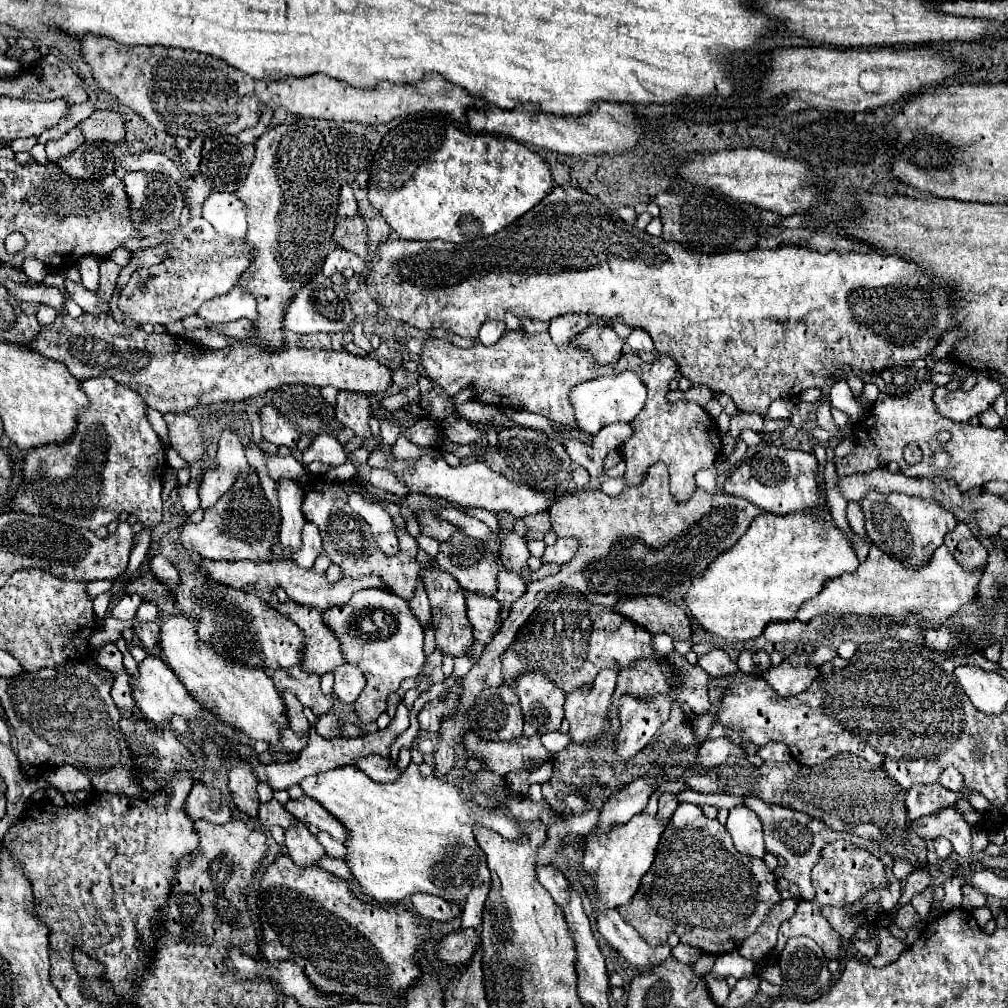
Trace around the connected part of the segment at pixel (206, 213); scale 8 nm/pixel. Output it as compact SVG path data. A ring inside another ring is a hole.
M213 192L203 202L201 216L215 228L219 236L227 236L231 240L243 240L247 230L245 206L237 200L235 194L229 192Z

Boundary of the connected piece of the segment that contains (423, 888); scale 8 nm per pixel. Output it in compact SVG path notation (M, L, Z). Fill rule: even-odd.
M413 762L393 784L373 782L357 766L341 766L323 774L303 778L299 788L303 790L305 796L319 802L331 816L335 816L347 828L349 838L345 840L345 848L347 848L345 862L351 870L351 876L359 884L361 894L373 898L379 904L401 902L403 898L413 896L417 892L429 892L461 904L473 886L491 882L485 854L477 846L473 836L475 822L499 830L499 834L509 840L517 840L521 834L513 820L503 818L499 810L489 810L475 804L469 796L459 794L459 788L455 784L449 784L435 776L421 778L419 766Z

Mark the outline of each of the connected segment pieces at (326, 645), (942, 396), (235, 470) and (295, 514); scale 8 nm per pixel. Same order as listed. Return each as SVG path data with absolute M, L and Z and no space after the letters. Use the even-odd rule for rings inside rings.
M295 602L279 604L277 610L279 614L287 616L303 630L303 636L305 636L303 660L299 664L303 672L323 676L327 672L333 672L337 666L345 664L345 660L341 658L339 640L323 622L323 612L319 612L317 608L295 604Z
M987 374L977 376L977 384L973 390L963 392L947 392L945 388L937 388L933 394L933 402L937 406L937 412L953 422L969 422L973 414L981 414L989 410L995 402L995 398L1003 392L1001 384L991 380Z
M225 432L219 440L219 452L217 452L217 470L211 470L205 474L201 488L199 488L199 498L201 498L201 510L211 508L231 486L237 478L245 478L251 484L257 484L259 478L249 472L249 462L245 458L243 444L239 436Z
M283 478L277 482L277 496L279 496L279 508L281 508L279 542L285 550L283 560L293 562L293 554L301 548L301 528L305 524L305 518L301 514L303 490L297 482Z

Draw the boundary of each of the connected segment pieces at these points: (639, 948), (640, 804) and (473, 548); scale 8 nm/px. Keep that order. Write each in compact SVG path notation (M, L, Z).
M593 906L593 910L595 910L595 918L597 918L597 928L603 934L603 938L619 954L623 954L631 966L641 970L647 966L655 966L671 956L671 948L667 944L651 948L643 938L639 938L639 934L627 922L623 922L623 918L619 916L617 910L601 912L595 906Z
M645 778L633 780L603 804L597 828L601 832L609 832L613 826L629 822L629 818L633 818L647 806L647 800L655 790L657 786L653 786L653 782L645 782Z
M457 530L447 542L441 542L439 554L437 554L437 564L441 570L447 570L453 574L453 578L469 592L485 594L485 596L495 596L497 592L497 572L499 572L499 554L493 554L483 540L469 538L461 530Z

